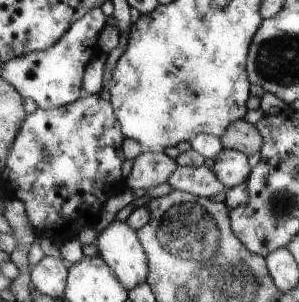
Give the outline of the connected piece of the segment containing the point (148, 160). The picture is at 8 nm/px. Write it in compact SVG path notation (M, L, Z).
M144 152L133 159L133 170L127 179L127 188L151 189L161 183L167 182L178 164L175 159L171 159L166 153Z

